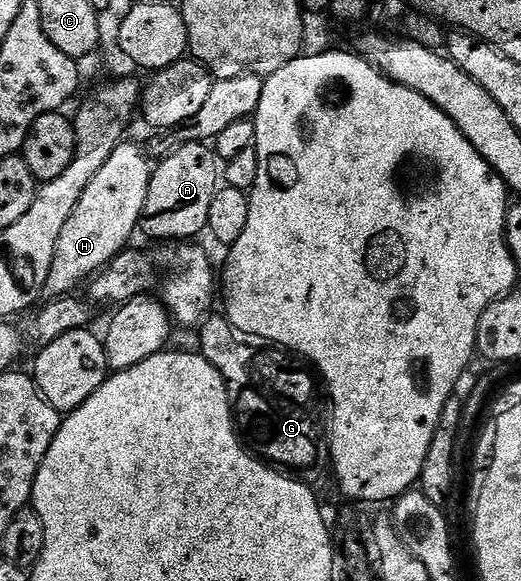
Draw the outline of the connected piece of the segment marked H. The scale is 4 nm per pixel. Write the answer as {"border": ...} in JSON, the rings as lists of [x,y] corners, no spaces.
{"border":[[[122,141],[111,153],[111,158],[95,173],[91,185],[83,189],[79,205],[71,213],[63,233],[55,245],[55,261],[51,261],[51,273],[47,277],[45,295],[49,299],[60,299],[76,292],[77,286],[102,271],[113,258],[130,246],[129,238],[138,234],[143,201],[147,201],[151,162],[137,143]]]}

